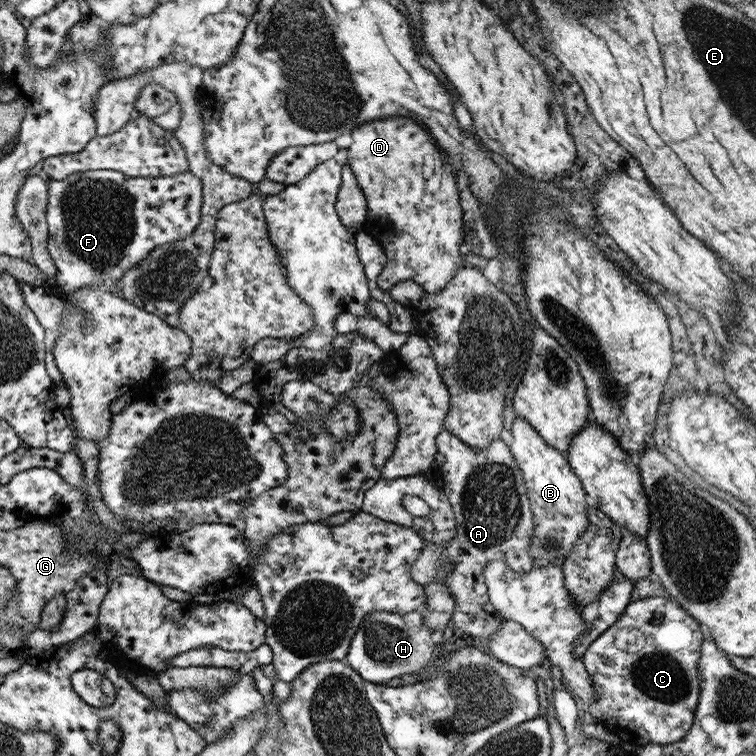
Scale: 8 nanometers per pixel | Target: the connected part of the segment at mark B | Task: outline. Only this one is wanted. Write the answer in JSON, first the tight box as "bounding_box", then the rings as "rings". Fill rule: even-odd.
{"bounding_box":[511,416,589,566],"rings":[[[517,416],[511,433],[511,453],[521,470],[535,524],[535,533],[527,553],[531,556],[533,565],[537,566],[565,562],[574,543],[586,532],[589,525],[586,491],[566,456],[551,444],[547,444],[529,422]]]}

